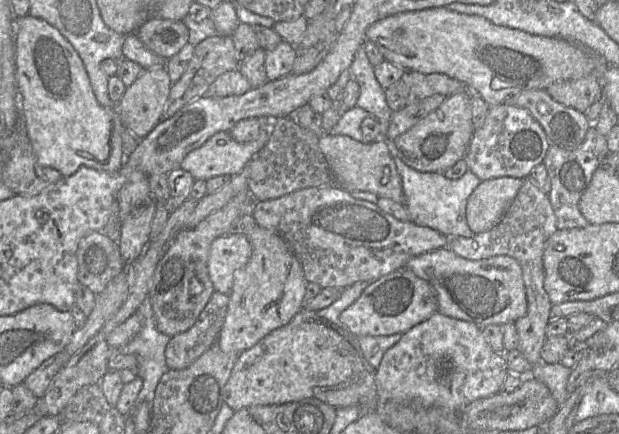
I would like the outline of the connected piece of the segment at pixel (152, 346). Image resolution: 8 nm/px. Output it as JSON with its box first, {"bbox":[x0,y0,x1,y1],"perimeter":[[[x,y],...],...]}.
{"bbox":[117,296,171,403],"perimeter":[[[149,296],[143,300],[137,312],[142,318],[140,332],[117,351],[122,355],[134,355],[139,362],[137,377],[142,379],[143,385],[136,403],[153,403],[162,375],[170,370],[166,363],[165,349],[171,337],[157,328]]]}

